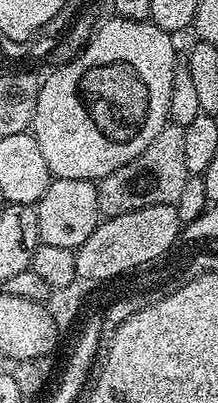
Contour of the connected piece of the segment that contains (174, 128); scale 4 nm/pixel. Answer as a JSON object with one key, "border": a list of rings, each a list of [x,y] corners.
{"border":[[[164,125],[161,133],[145,145],[143,152],[133,161],[121,165],[97,183],[97,205],[103,219],[121,217],[121,213],[133,213],[137,209],[149,209],[149,205],[174,205],[185,190],[188,178],[185,169],[185,133],[178,125]]]}

